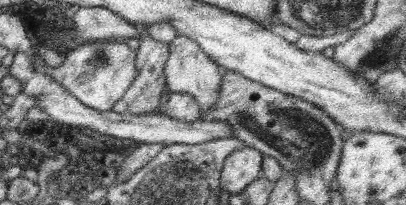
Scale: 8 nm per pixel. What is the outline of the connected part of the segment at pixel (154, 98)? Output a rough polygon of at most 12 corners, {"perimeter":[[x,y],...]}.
{"perimeter":[[137,24],[138,74],[116,111],[155,113],[167,92],[168,43]]}

